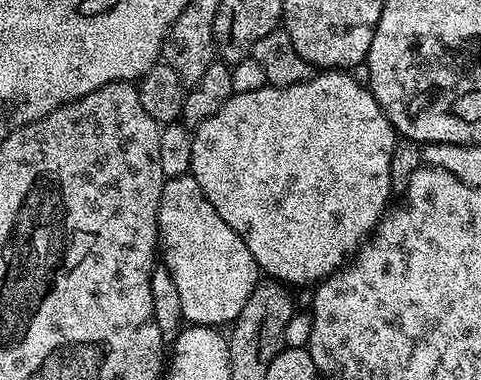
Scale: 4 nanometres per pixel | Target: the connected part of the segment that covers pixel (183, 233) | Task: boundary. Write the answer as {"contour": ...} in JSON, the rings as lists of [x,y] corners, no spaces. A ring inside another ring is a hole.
{"contour":[[[189,173],[167,178],[162,183],[160,208],[158,209],[158,241],[160,243],[160,262],[172,276],[177,291],[180,292],[180,308],[183,319],[191,326],[212,326],[226,328],[236,321],[248,296],[258,287],[260,271],[248,244],[220,220],[220,212],[208,204],[208,196],[200,189],[200,184]]]}

